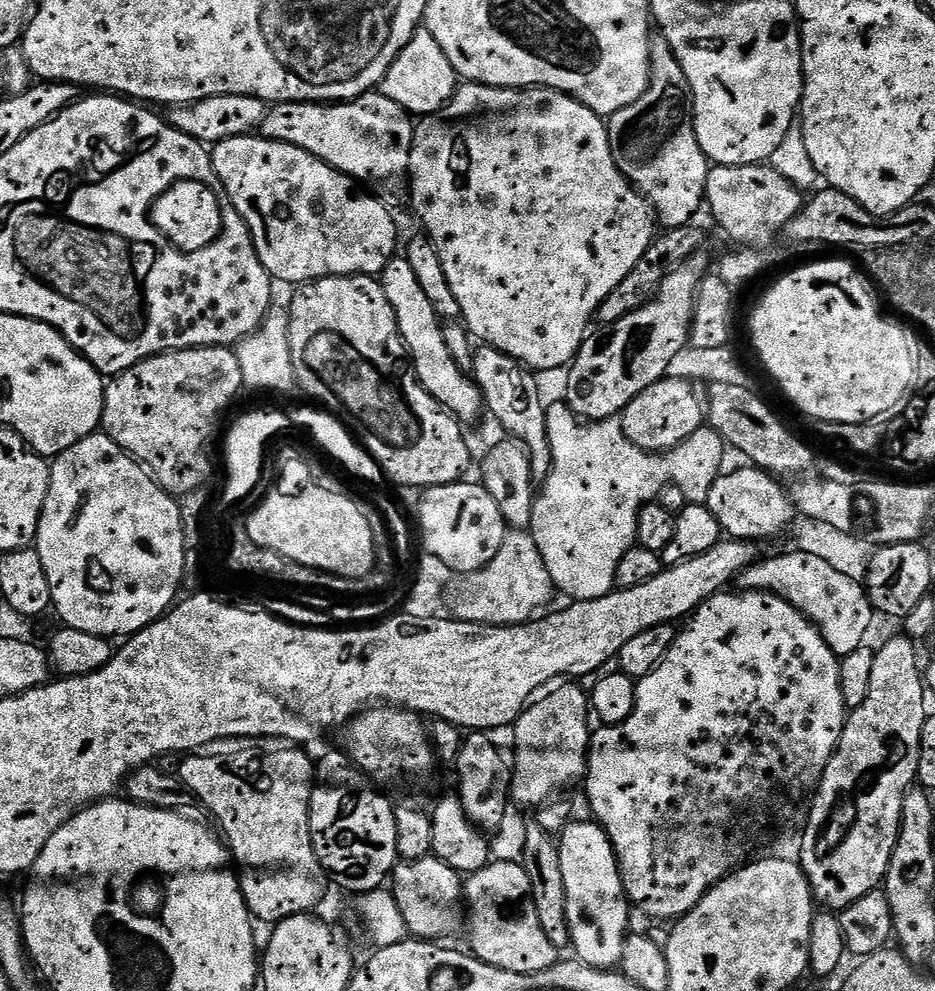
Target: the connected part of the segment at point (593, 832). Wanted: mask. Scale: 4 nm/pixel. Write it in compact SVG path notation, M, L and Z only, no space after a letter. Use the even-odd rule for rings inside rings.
M573 819L564 831L559 833L558 847L562 862L562 883L566 885L566 918L568 919L568 939L575 959L586 962L586 966L612 970L622 958L624 944L628 941L628 912L630 905L624 892L624 883L620 877L620 863L616 861L616 852L603 828L591 819Z

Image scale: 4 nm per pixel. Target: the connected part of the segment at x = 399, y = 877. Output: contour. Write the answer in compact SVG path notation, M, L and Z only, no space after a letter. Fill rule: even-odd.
M434 855L397 863L390 877L390 891L413 937L439 941L462 928L462 876ZM460 908L460 912L459 912Z

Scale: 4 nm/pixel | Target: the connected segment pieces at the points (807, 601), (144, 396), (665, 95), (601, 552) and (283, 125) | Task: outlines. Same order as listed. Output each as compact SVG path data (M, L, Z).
M799 550L764 562L758 560L740 574L738 584L745 591L768 591L790 602L816 625L824 641L840 658L863 647L864 638L876 619L875 608L869 602L867 589L862 582L837 572L823 559Z
M231 347L183 348L177 352L163 352L130 366L130 370L120 372L105 383L102 428L119 448L133 460L140 461L161 490L179 498L209 483L212 460L208 456L218 452L216 431L220 428L220 415L231 406L232 399L243 388L242 366L238 366L238 358Z
M659 34L653 35L648 42L650 58L650 74L648 88L638 98L638 102L630 102L622 110L618 110L607 121L610 150L618 170L649 204L661 229L682 228L693 223L696 211L705 203L704 191L710 161L698 146L696 131L692 125L692 98L688 91L686 74L682 74L682 66L678 58L670 50L666 38Z
M549 403L546 408L546 434L550 438L550 450L552 451L552 469L550 474L543 480L541 490L532 501L532 522L530 525L530 534L534 538L534 546L538 546L538 554L542 554L542 562L546 562L546 570L550 570L550 578L553 585L557 589L560 588L566 595L572 596L573 601L593 600L594 598L602 598L607 596L609 592L616 588L616 571L618 570L618 562L622 562L622 554L626 554L636 544L636 530L638 528L638 514L647 506L657 499L656 496L663 490L667 484L680 484L680 492L683 498L690 504L703 504L707 501L710 494L710 486L714 486L717 476L721 475L724 464L724 452L726 453L726 445L723 438L714 431L711 426L700 428L694 434L690 434L690 438L686 442L682 442L676 448L670 449L668 452L653 454L643 452L638 446L634 446L634 442L630 442L630 438L626 438L626 434L622 430L619 419L610 420L594 420L591 422L581 422L574 413L569 410L567 403L560 404Z
M378 90L347 102L273 103L258 129L267 140L286 142L314 154L314 158L346 174L392 210L410 196L408 167L413 131L413 117Z

